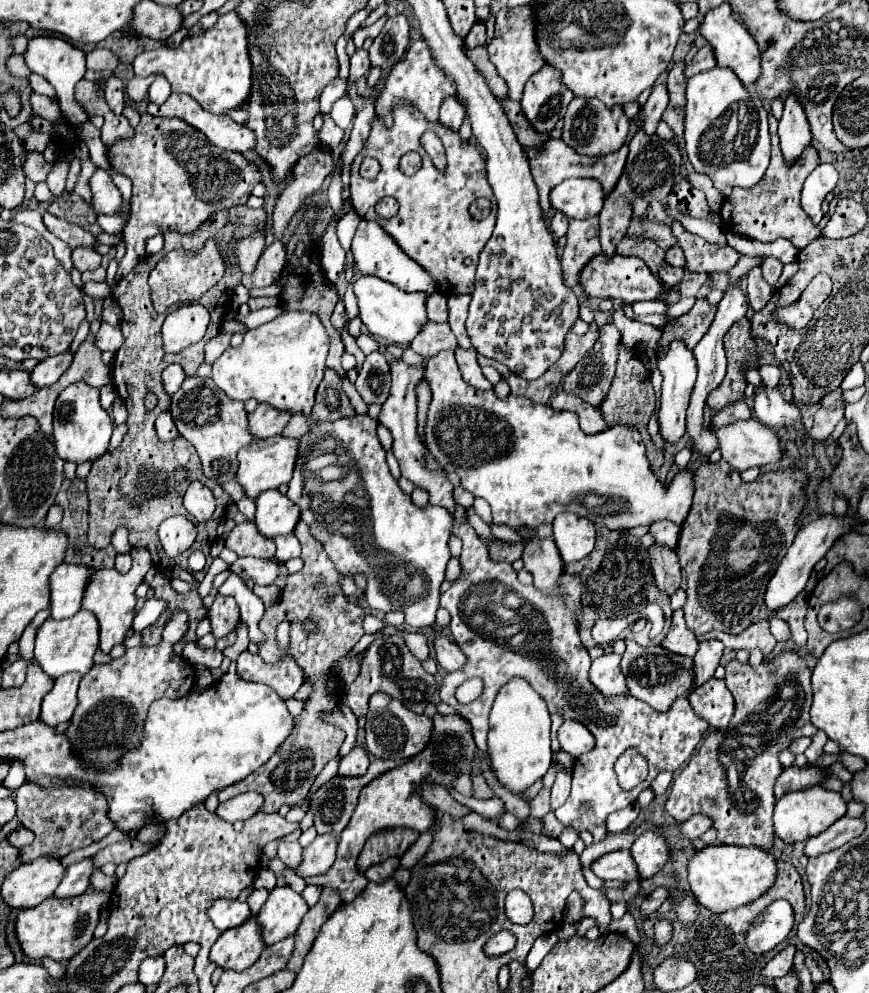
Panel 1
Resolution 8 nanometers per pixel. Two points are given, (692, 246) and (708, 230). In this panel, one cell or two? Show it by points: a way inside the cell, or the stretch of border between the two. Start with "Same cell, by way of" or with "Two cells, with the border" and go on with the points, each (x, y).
Two cells, with the border (675, 220), (680, 221), (681, 226), (688, 229), (690, 233), (696, 234), (710, 241), (710, 243), (726, 244)

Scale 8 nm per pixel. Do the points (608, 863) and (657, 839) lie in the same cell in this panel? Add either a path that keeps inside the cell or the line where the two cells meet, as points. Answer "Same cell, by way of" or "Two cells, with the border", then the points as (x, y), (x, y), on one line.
Two cells, with the border (630, 849), (631, 856), (633, 857), (635, 864), (637, 865), (637, 872), (639, 873), (640, 881)

